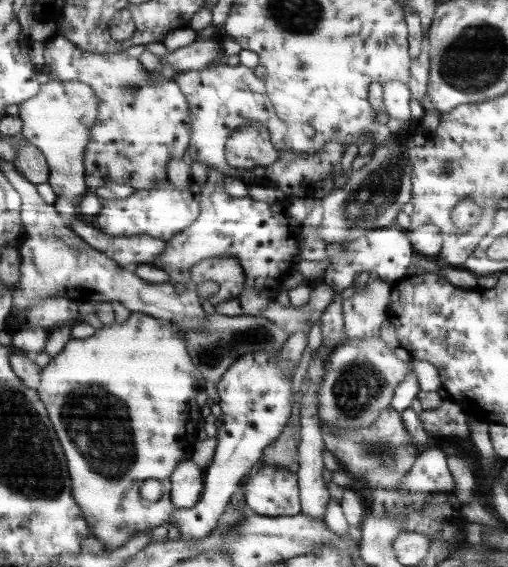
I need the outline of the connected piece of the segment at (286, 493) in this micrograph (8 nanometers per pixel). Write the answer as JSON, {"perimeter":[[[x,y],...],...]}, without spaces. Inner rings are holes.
{"perimeter":[[[264,462],[252,471],[254,474],[244,480],[244,496],[251,513],[271,518],[301,513],[300,484],[289,468]]]}

